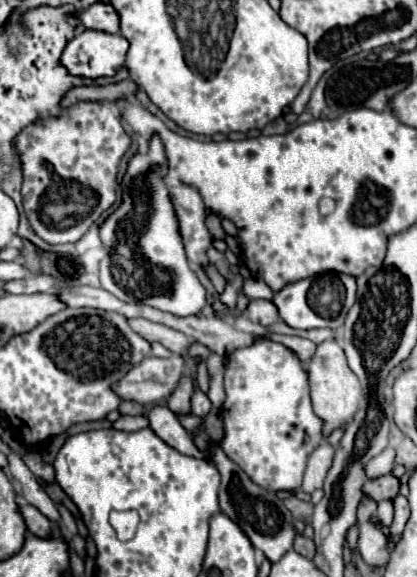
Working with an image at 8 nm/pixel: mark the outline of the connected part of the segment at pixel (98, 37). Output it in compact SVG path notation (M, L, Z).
M85 29L79 37L69 41L61 55L61 63L71 75L81 77L111 77L115 75L127 55L129 43L121 35Z

